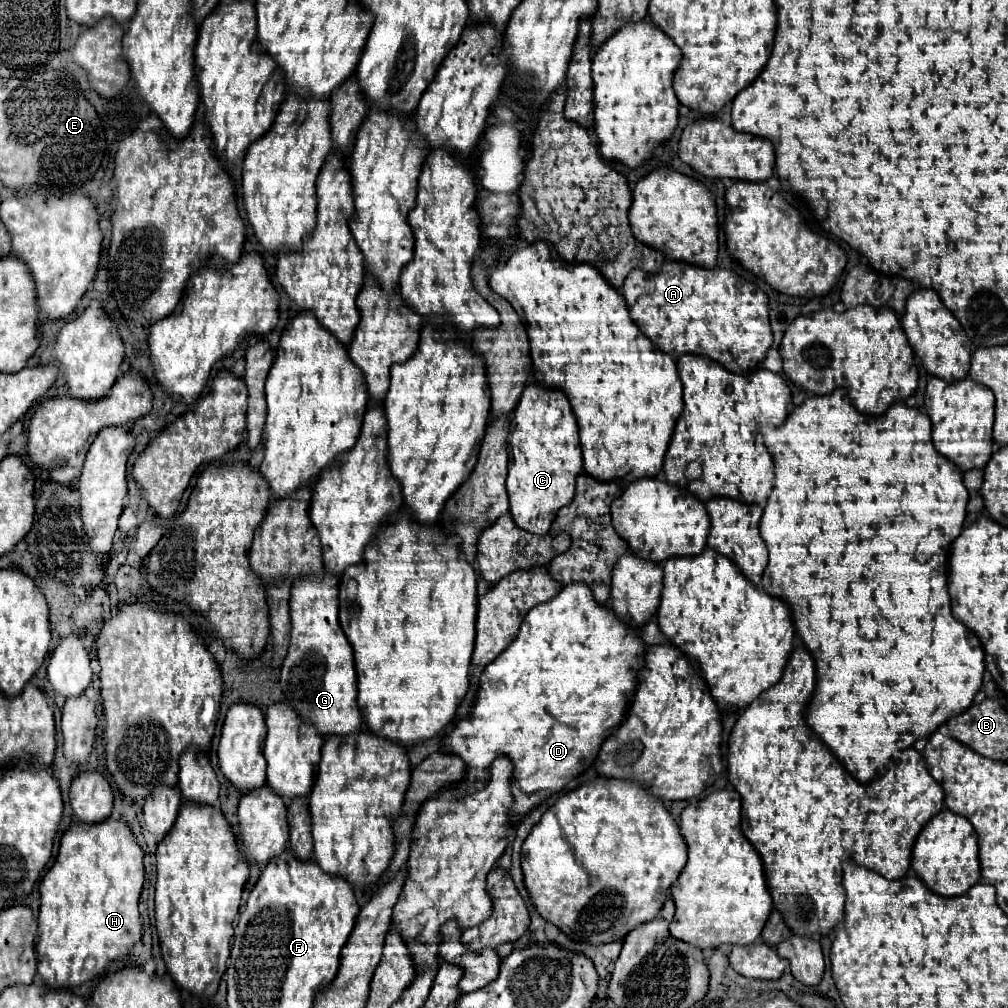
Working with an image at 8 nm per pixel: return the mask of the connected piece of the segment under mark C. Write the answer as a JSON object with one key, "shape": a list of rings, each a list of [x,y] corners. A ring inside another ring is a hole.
{"shape":[[[529,383],[523,389],[521,401],[513,411],[509,429],[509,513],[521,529],[531,533],[547,533],[553,517],[563,505],[569,505],[575,495],[575,479],[583,469],[579,425],[561,389]]]}

